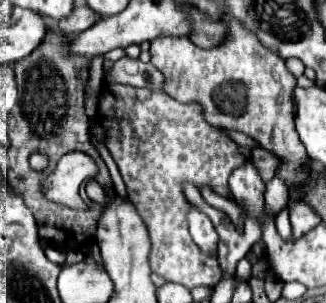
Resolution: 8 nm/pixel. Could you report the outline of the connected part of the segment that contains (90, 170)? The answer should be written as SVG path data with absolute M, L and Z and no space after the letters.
M83 152L65 154L55 172L45 177L41 184L43 196L50 202L62 204L73 210L87 210L87 205L79 195L81 182L95 178L97 166Z

